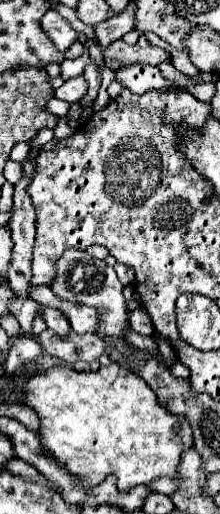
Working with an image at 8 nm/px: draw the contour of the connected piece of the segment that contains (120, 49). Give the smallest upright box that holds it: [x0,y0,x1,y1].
[102,40,168,70]

